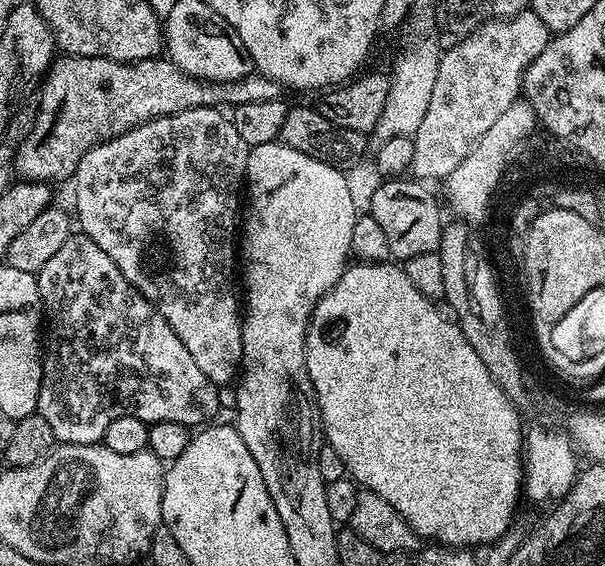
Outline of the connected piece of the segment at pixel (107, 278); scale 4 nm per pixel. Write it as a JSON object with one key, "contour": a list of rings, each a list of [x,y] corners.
{"contour":[[[84,232],[70,233],[67,244],[38,270],[44,317],[47,319],[47,345],[41,363],[41,387],[37,413],[51,424],[58,443],[66,446],[91,446],[100,443],[111,420],[135,416],[147,423],[174,422],[201,428],[216,414],[217,386],[203,376],[191,352],[161,315],[154,303],[129,285],[123,272]]]}

